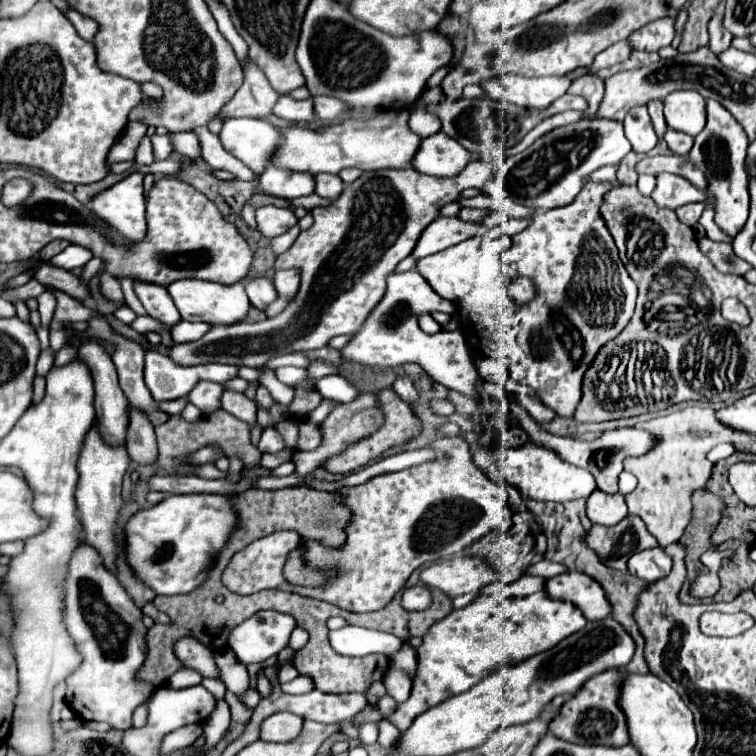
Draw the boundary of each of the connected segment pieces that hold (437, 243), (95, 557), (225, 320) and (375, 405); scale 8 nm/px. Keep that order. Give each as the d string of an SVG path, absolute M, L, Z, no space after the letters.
M436 218L418 238L418 244L416 248L412 250L412 256L416 260L424 258L424 256L430 256L430 254L436 254L444 248L450 248L462 240L468 240L472 236L478 236L478 234L484 234L484 228L482 226L474 226L470 222L460 222L460 218Z
M82 544L68 564L66 626L80 654L84 654L80 670L68 676L66 704L86 722L104 720L116 730L128 730L136 706L146 702L152 694L152 686L136 682L134 678L148 652L148 630L142 624L140 608L120 586L118 578L104 570L100 554L88 544Z
M188 278L188 280L176 280L168 286L168 292L182 316L182 320L188 322L208 322L212 326L216 324L238 324L246 318L248 310L250 310L250 302L248 296L244 292L244 284L236 284L236 286L224 286L224 284L214 284L214 282L206 282L206 280L196 280L196 278Z
M358 394L356 400L348 402L348 404L340 404L324 422L322 422L322 432L324 432L324 440L322 446L318 446L312 452L294 452L292 462L296 464L296 472L300 476L310 474L312 470L316 470L324 460L328 460L328 456L334 456L338 452L342 452L348 444L358 442L360 438L366 438L368 434L372 434L382 422L382 410L380 410L380 402L374 394Z

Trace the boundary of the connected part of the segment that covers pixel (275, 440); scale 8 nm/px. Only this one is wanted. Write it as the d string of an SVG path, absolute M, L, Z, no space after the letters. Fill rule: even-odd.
M268 428L262 432L262 438L258 442L258 450L264 454L264 452L280 452L284 448L284 440L282 436L274 430L274 428Z

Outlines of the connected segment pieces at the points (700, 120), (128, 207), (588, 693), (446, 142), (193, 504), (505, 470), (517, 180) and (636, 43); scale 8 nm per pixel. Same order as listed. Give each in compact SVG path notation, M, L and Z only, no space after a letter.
M676 90L664 98L664 116L668 128L698 136L706 124L706 100L696 90Z
M132 172L124 180L96 194L90 202L92 210L112 228L120 230L128 240L138 242L146 234L144 220L144 174Z
M608 670L604 674L598 674L596 678L590 678L586 686L580 688L580 694L572 696L562 708L560 714L550 722L550 732L556 738L574 742L574 744L602 744L602 746L624 746L630 742L626 716L618 706L622 680L626 672L624 670Z
M436 132L434 136L422 140L412 166L422 174L446 178L460 174L460 170L474 158L476 156L468 154L468 150L460 146L460 142L444 132Z
M176 494L160 504L140 510L126 524L128 562L138 578L156 594L176 596L200 588L212 570L216 556L236 530L232 498L222 494Z
M526 444L522 448L512 448L512 450L498 450L498 468L502 476L520 490L520 494L526 494L534 500L544 500L544 502L566 502L566 500L576 500L576 498L588 498L596 490L596 480L594 476L580 466L574 466L556 454L542 450L534 444Z
M578 120L574 124L544 134L524 152L508 156L506 162L496 168L492 184L498 188L500 196L510 198L516 204L530 206L534 210L568 206L584 188L584 178L588 174L606 164L620 162L630 150L632 146L624 136L622 122Z
M674 14L668 18L660 18L660 22L650 22L644 30L638 30L628 40L636 50L658 52L664 46L670 46L674 38Z

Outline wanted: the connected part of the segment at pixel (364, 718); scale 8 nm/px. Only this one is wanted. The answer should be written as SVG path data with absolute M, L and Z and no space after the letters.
M367 704L355 717L357 726L368 722L378 722L381 720L381 712L377 704Z

